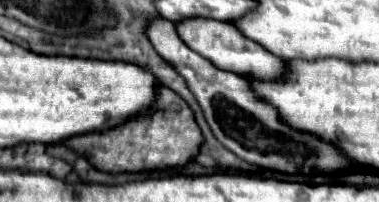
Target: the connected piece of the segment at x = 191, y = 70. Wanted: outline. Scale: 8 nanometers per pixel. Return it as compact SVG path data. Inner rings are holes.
M153 17L153 21L145 25L145 35L149 35L149 41L157 49L157 53L165 61L169 61L169 65L173 65L177 73L181 73L181 77L185 77L185 83L189 85L189 91L195 95L197 103L201 105L213 135L239 159L253 163L257 167L275 169L287 175L343 173L341 151L337 151L333 145L317 141L315 137L307 133L301 133L283 125L277 119L277 111L271 105L259 101L253 95L247 81L243 81L235 73L217 69L209 59L189 49L175 33L175 27L171 21L163 17Z

